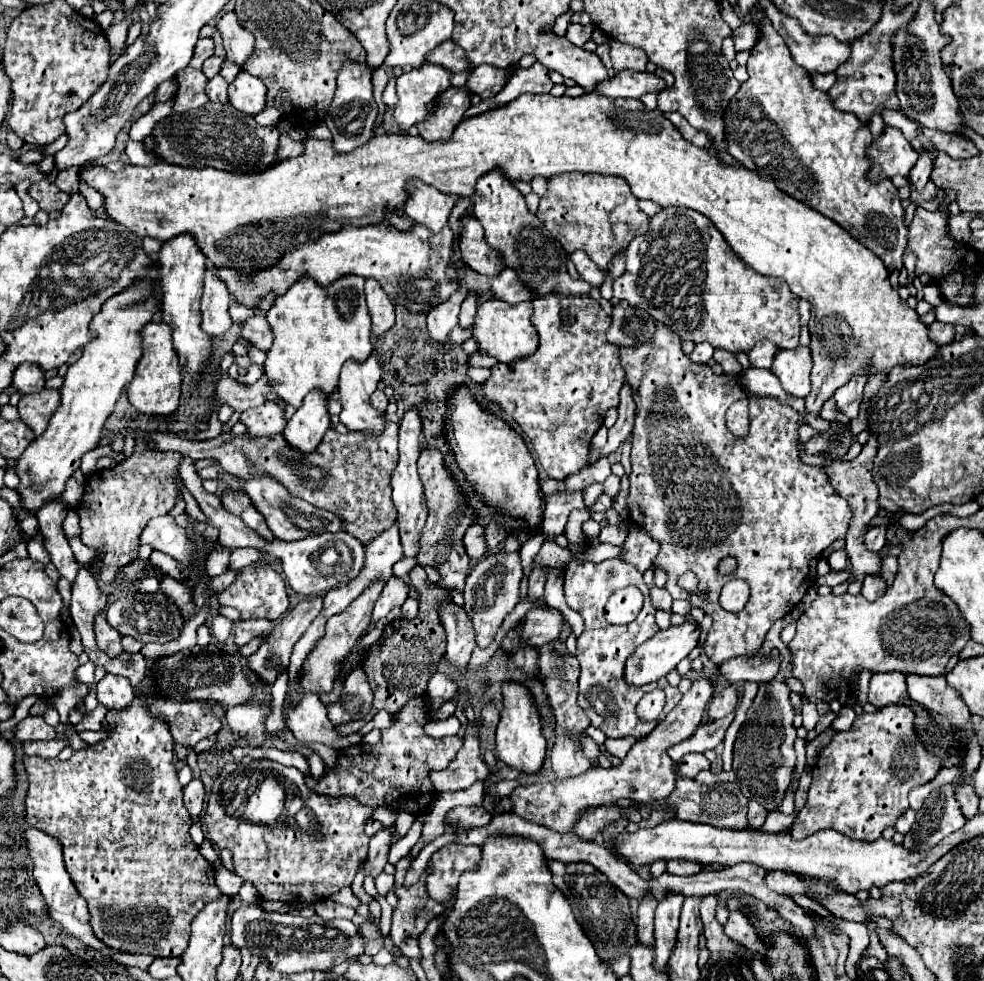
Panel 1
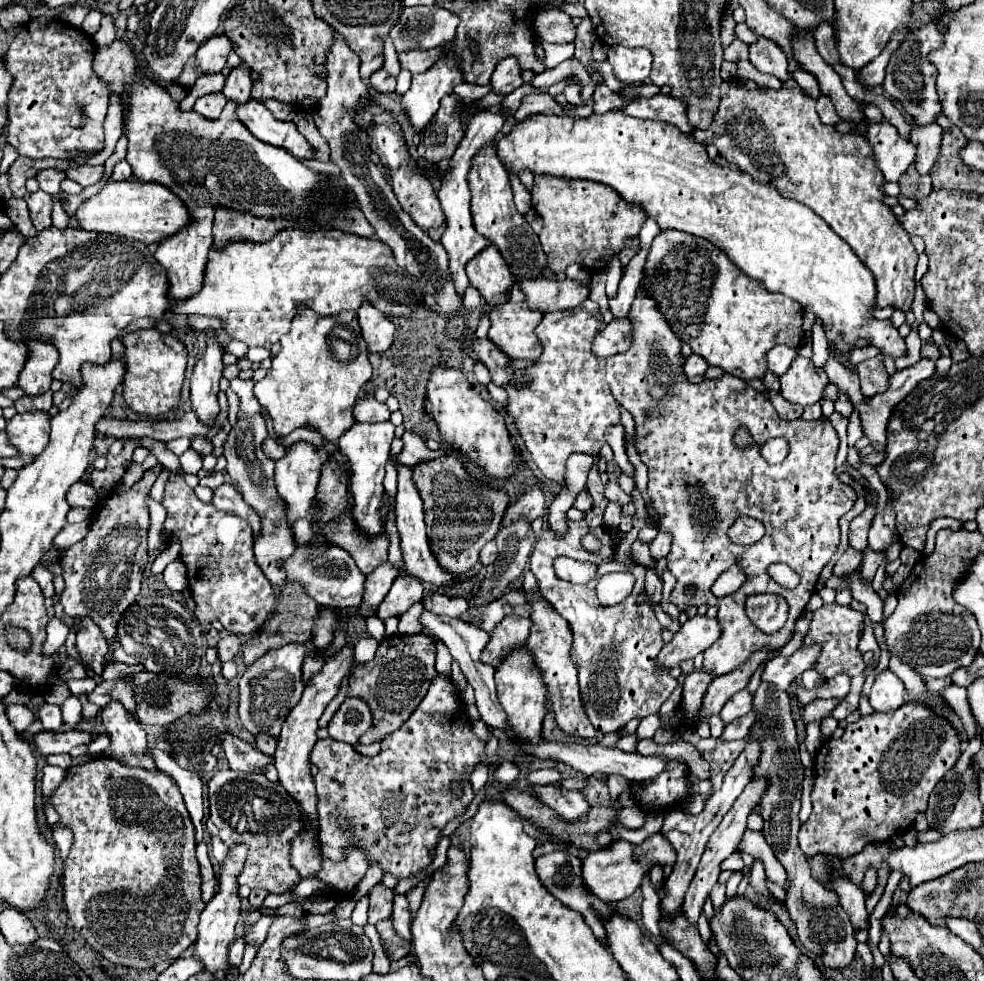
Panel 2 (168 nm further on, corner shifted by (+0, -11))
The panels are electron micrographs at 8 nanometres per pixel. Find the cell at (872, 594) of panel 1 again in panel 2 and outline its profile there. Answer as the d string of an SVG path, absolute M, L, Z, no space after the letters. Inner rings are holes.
M865 624L865 630L859 641L858 648L860 648L860 651L862 653L865 653L867 651L873 652L873 658L870 664L866 666L866 668L862 672L862 674L865 677L867 677L871 673L871 671L874 669L880 657L880 648L875 639L875 635L870 624Z

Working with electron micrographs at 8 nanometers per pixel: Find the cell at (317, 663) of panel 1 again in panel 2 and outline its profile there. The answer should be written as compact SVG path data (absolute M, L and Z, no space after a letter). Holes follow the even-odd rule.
M390 562L382 564L378 570L368 574L366 586L364 586L364 600L356 610L358 616L362 616L362 618L376 616L376 608L384 600L384 596L388 594L396 576L398 576L398 570Z

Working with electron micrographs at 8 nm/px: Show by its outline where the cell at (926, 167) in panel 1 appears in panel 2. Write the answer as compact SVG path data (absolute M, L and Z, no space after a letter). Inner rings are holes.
M912 122L912 134L910 134L910 142L918 148L916 154L916 170L920 174L928 174L932 170L932 166L936 164L938 156L940 156L940 144L942 144L942 134L944 130L938 124L930 124L930 126L918 126Z

